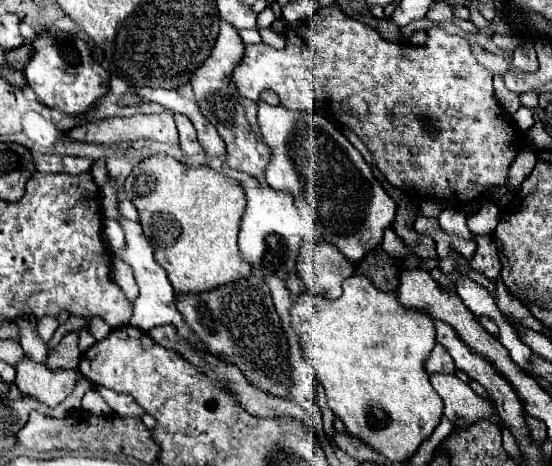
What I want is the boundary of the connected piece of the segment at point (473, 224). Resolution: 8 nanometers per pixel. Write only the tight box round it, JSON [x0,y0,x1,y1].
[468,200,498,234]

